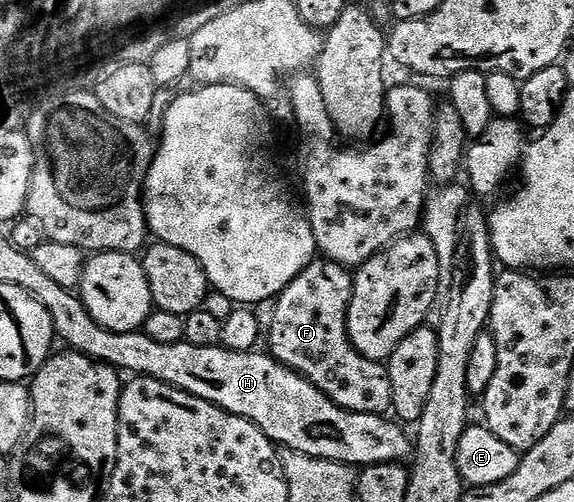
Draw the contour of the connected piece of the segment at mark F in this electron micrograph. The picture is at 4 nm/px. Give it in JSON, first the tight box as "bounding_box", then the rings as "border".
{"bounding_box":[267,257,393,416],"border":[[[324,257],[307,265],[307,269],[303,269],[303,273],[299,273],[299,277],[291,281],[291,285],[284,287],[275,300],[275,321],[271,321],[271,331],[267,336],[267,351],[280,363],[297,371],[323,393],[327,393],[327,397],[331,397],[335,405],[355,413],[388,416],[393,398],[386,364],[363,357],[349,339],[349,302],[353,296],[354,278],[354,272],[350,268],[341,267]]]}

